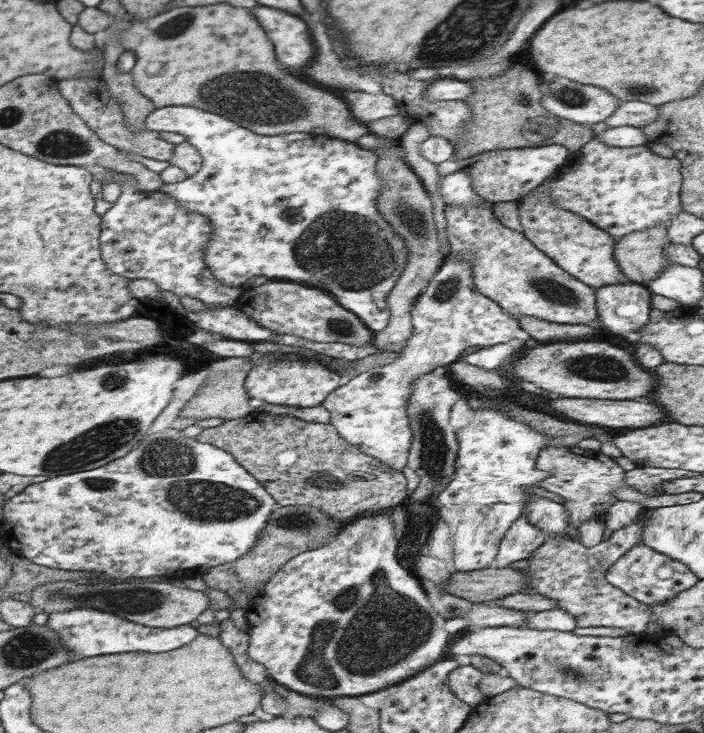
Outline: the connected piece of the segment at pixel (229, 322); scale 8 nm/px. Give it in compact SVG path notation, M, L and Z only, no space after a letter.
M182 298L182 301L189 310L189 320L209 332L222 334L226 339L258 342L276 334L275 331L259 326L247 314L235 310L234 306L212 308L213 310L207 310L207 306L204 306L205 310L202 310L197 298Z

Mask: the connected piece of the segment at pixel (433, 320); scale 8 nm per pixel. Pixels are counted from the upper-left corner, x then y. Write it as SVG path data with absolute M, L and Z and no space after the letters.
M450 253L447 262L439 267L430 285L423 294L419 294L415 306L411 310L414 319L414 334L406 341L404 349L397 359L387 365L371 368L355 377L351 377L331 392L321 404L330 414L328 422L331 423L338 435L348 443L359 447L359 450L379 459L384 465L400 471L406 466L408 450L412 441L411 429L406 417L407 397L412 382L431 369L445 367L453 363L458 354L469 347L486 347L505 343L515 338L513 332L520 328L518 320L507 314L498 303L494 303L485 295L479 294L473 281L473 266L466 258L452 258Z

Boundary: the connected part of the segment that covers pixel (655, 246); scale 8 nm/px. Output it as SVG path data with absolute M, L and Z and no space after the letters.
M659 224L650 229L639 230L617 238L614 246L614 258L621 269L622 276L628 282L645 285L648 281L659 276L667 266L670 266L671 262L663 253L663 248L669 245L666 226Z

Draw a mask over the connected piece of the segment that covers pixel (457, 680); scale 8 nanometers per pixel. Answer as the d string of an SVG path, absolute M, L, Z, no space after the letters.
M470 665L459 666L447 673L445 682L457 699L473 708L485 699L478 689L478 682L482 680L482 675L480 670Z

